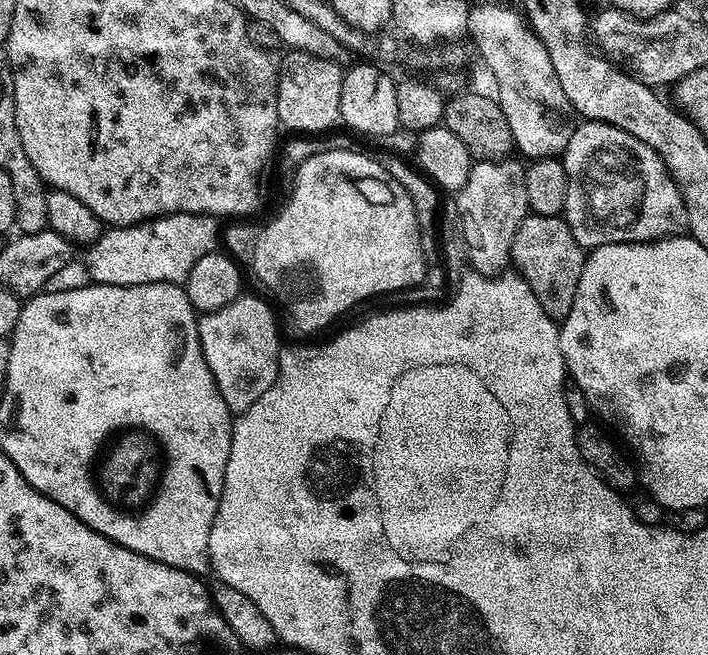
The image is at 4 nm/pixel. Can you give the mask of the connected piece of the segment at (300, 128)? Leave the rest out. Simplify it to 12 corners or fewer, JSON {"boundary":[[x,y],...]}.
{"boundary":[[283,53],[276,77],[281,129],[341,123],[337,61]]}

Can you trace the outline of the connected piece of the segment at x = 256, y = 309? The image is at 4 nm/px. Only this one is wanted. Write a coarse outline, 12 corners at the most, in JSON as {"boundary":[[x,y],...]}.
{"boundary":[[241,294],[198,320],[206,366],[234,414],[278,378],[280,332]]}

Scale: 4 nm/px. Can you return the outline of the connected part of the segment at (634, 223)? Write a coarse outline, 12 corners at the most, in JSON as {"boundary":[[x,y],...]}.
{"boundary":[[597,120],[562,159],[581,248],[688,232],[659,154]]}

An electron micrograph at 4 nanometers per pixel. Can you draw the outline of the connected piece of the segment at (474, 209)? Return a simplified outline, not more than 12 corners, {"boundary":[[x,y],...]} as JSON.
{"boundary":[[519,159],[477,160],[455,193],[469,267],[501,275],[530,209]]}

